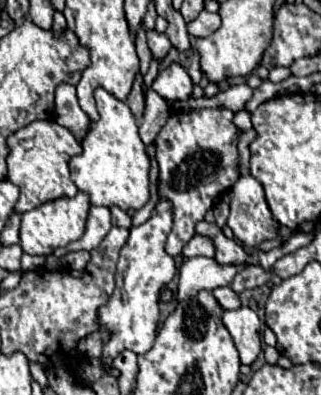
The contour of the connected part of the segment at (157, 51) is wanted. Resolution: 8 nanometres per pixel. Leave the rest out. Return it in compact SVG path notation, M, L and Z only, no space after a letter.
M155 30L147 34L147 44L149 44L149 50L157 62L163 62L171 50L171 42L165 38L165 34L159 34Z

